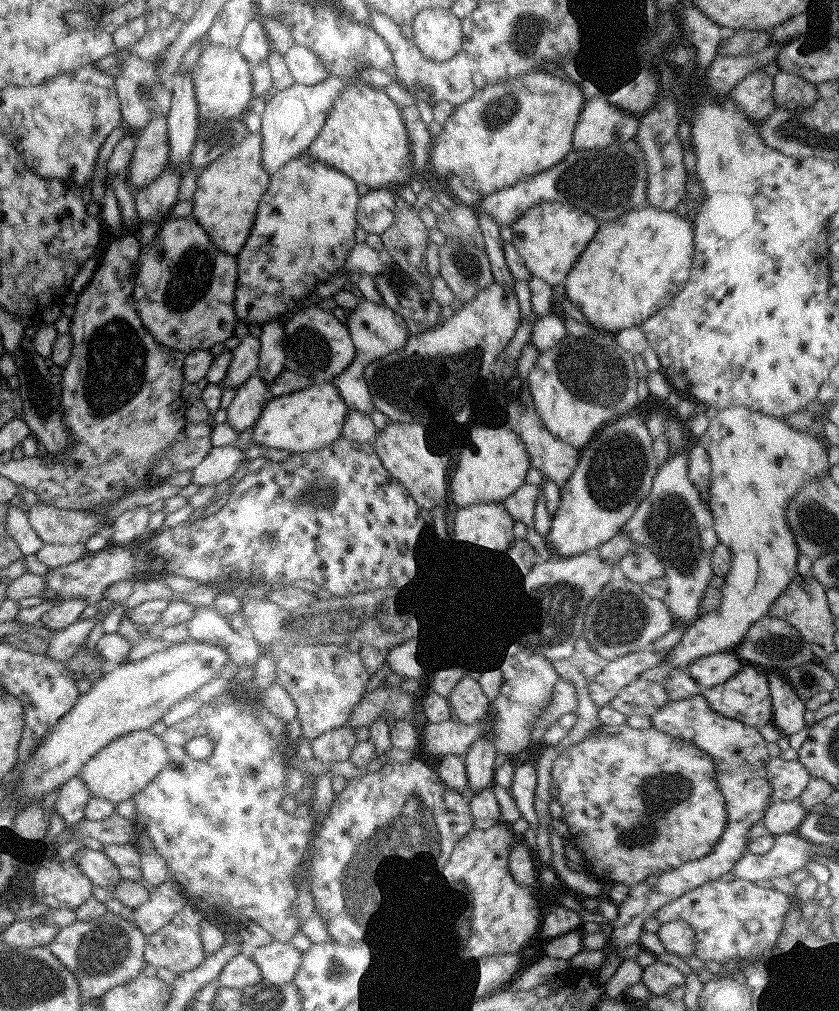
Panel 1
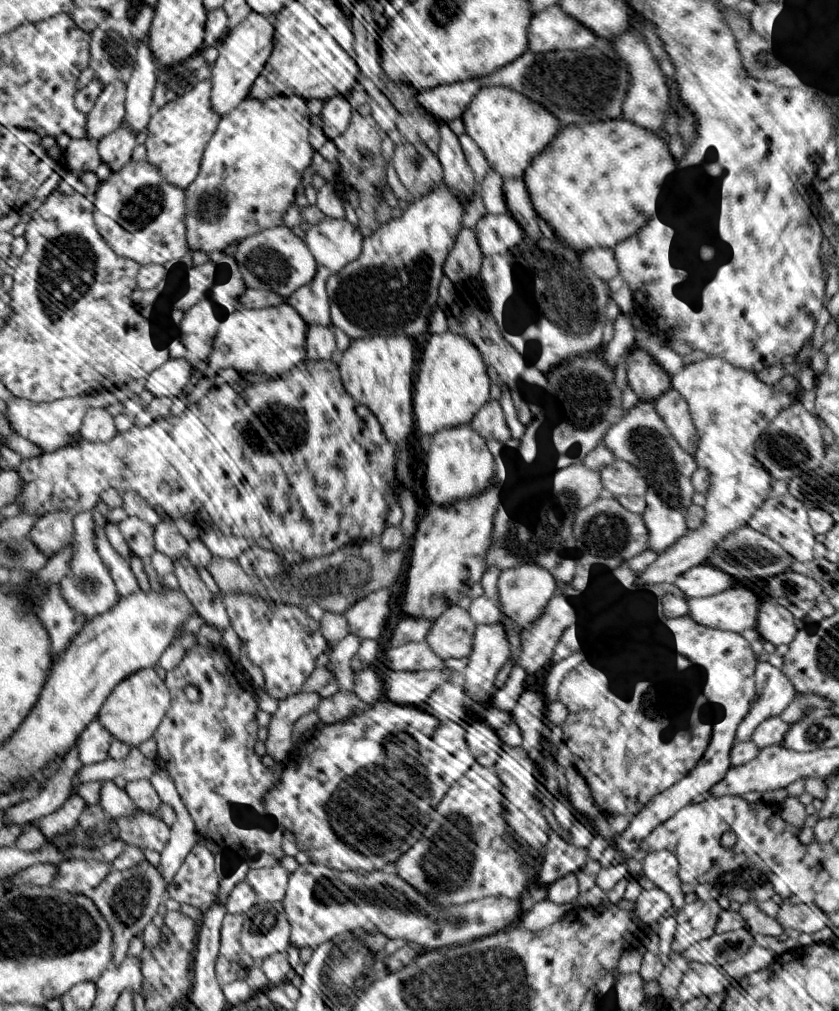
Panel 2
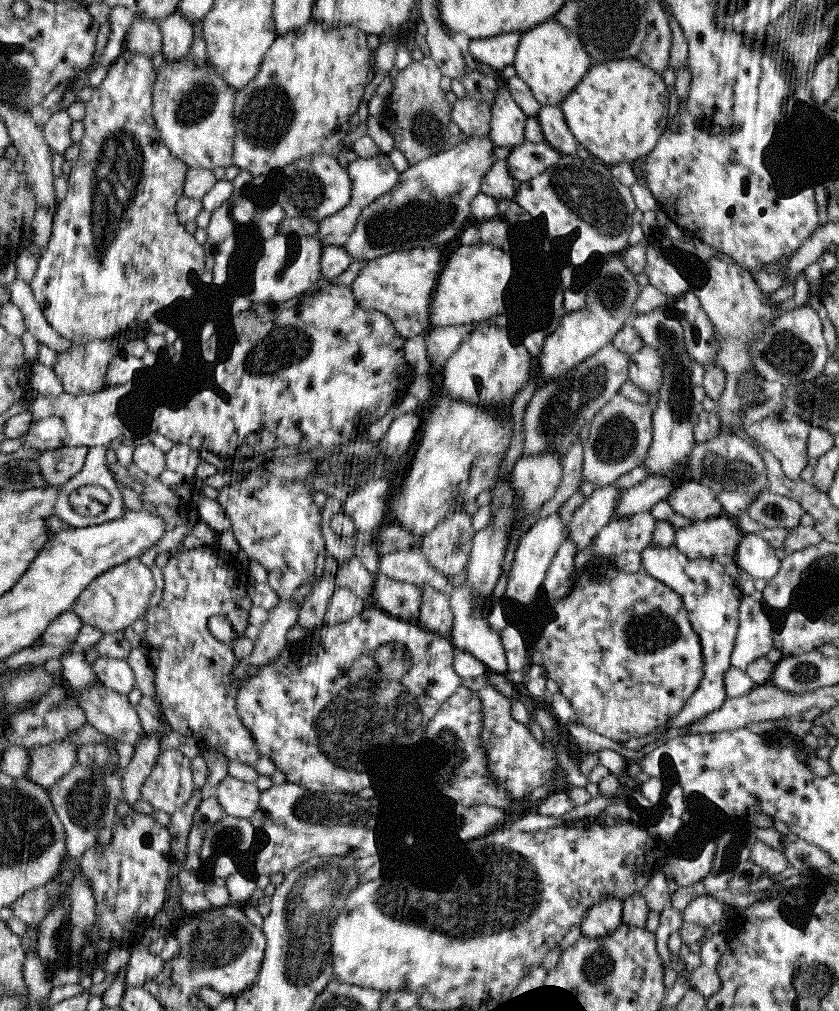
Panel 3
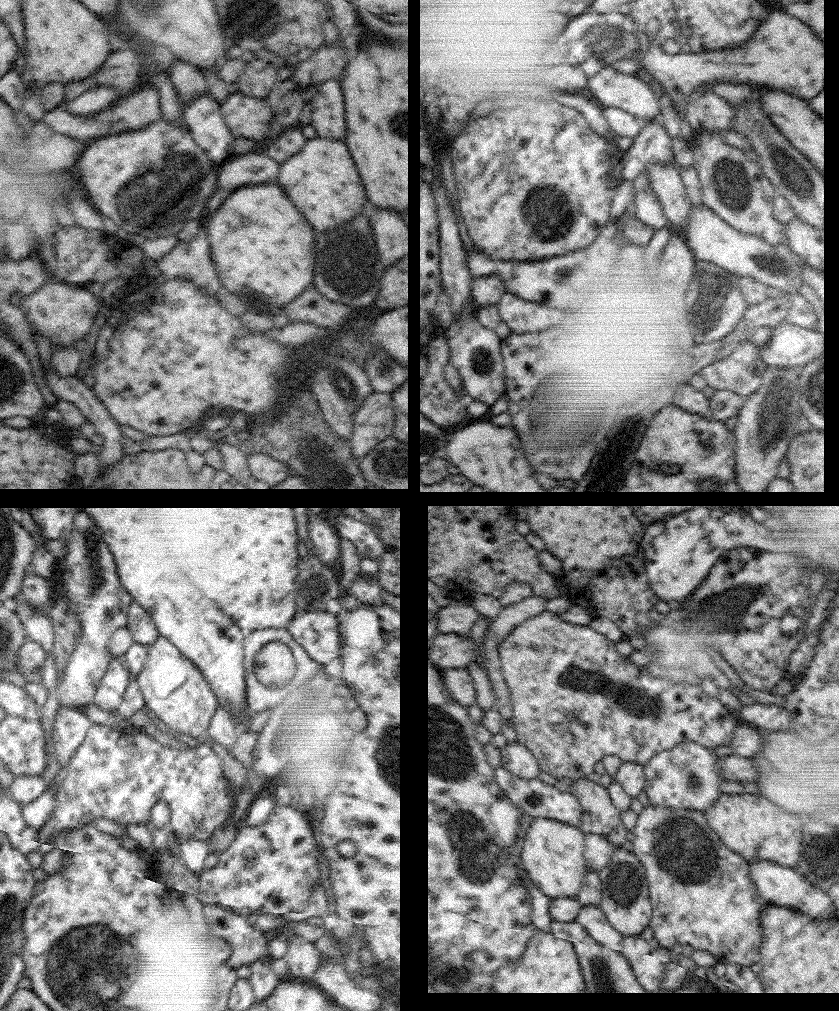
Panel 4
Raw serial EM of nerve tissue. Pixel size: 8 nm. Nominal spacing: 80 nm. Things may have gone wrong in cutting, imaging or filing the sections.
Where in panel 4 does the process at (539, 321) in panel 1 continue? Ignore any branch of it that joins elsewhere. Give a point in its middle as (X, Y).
(202, 119)

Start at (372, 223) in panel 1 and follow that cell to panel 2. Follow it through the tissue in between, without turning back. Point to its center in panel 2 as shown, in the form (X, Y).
(336, 114)

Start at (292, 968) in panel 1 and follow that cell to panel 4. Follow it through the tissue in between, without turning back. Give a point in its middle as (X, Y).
(3, 821)

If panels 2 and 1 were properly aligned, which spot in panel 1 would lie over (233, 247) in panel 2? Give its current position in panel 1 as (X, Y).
(280, 326)

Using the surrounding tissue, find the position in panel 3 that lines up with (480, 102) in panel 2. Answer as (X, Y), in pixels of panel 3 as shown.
(526, 46)

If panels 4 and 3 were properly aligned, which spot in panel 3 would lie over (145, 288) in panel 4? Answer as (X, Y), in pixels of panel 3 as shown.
(682, 209)

